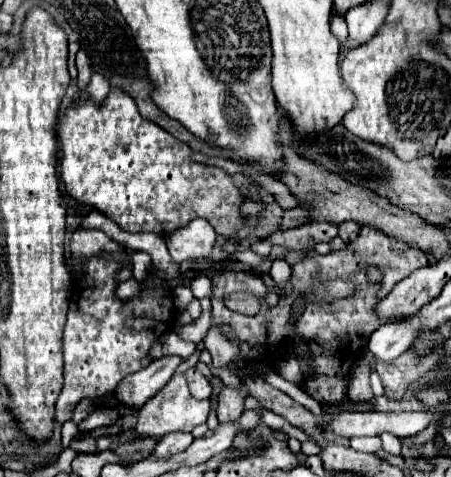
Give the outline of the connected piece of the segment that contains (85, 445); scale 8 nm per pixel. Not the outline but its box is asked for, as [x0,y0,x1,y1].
[71,438,95,454]

